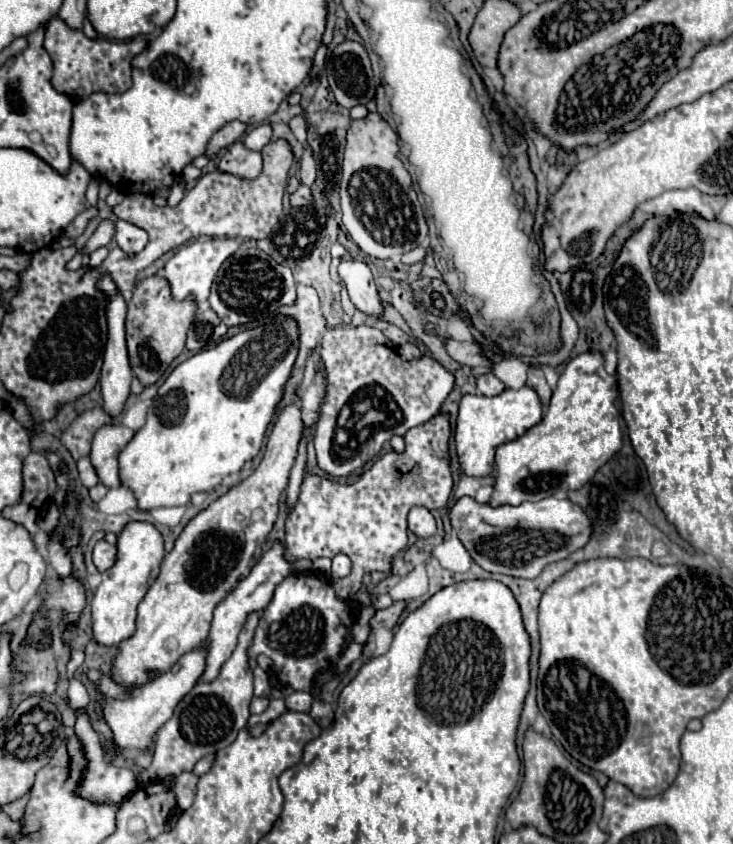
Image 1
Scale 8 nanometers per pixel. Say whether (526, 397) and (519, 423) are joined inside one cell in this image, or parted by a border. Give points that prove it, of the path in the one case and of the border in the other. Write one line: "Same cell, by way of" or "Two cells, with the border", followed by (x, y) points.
Same cell, by way of (517, 415)

